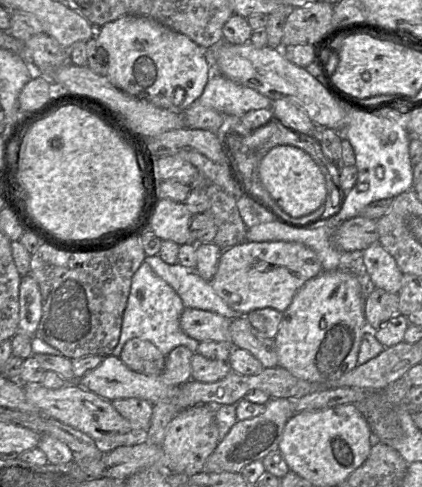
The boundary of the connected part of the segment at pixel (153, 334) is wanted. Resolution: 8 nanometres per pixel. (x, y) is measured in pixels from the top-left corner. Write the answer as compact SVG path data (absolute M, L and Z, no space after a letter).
M144 261L132 277L130 294L122 319L120 339L111 355L119 357L125 343L132 338L150 341L166 357L177 346L186 346L193 354L196 353L200 343L187 336L179 325L184 309L183 302L175 290Z

